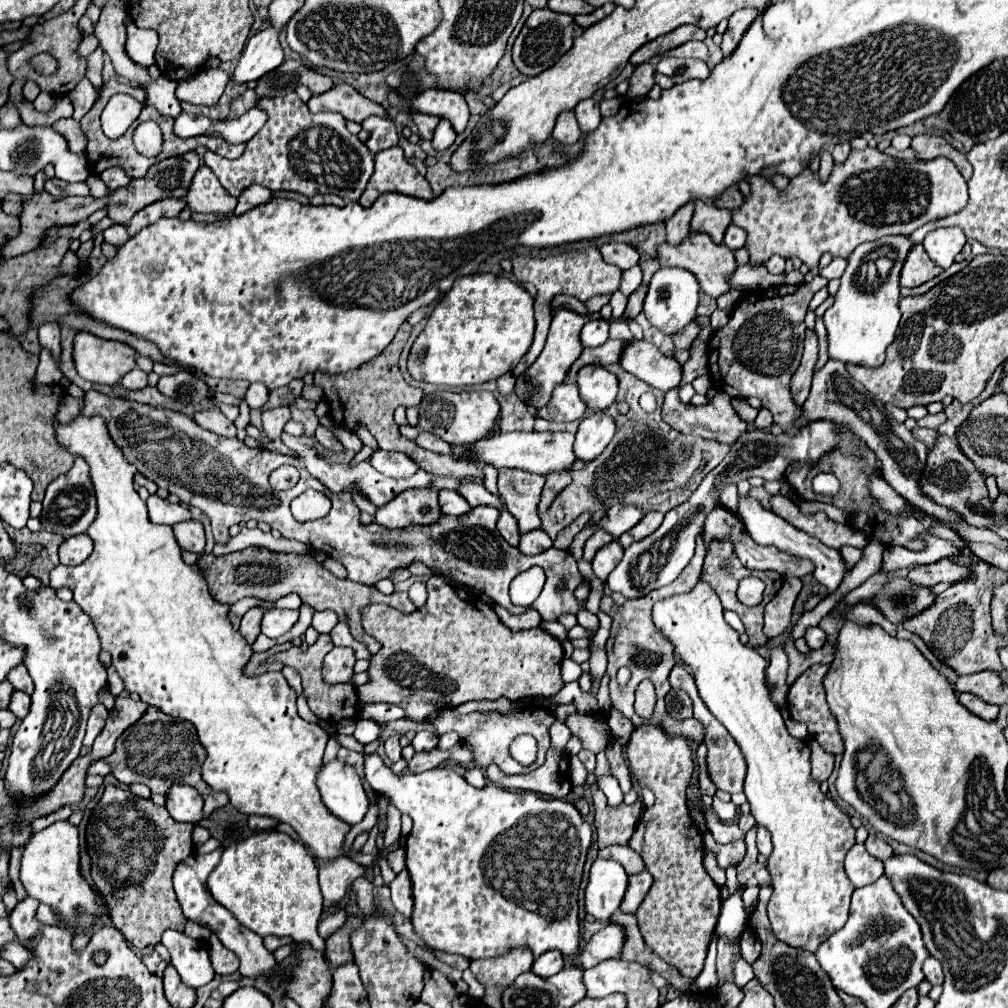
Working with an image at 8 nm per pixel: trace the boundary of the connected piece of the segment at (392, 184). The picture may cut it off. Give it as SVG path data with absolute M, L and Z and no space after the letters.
M392 146L374 156L376 170L360 196L362 206L374 204L374 200L384 192L400 192L408 196L418 196L430 200L432 188L430 182L418 174L418 170L406 160L404 150L400 146Z

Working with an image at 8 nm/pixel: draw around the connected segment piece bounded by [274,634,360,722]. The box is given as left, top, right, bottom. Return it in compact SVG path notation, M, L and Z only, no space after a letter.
M322 634L310 648L308 652L302 652L300 648L292 646L290 650L286 652L276 652L274 654L274 660L280 660L284 666L292 666L294 670L298 670L298 674L302 676L302 686L304 686L304 696L306 696L306 702L308 702L308 708L318 716L318 718L324 718L324 720L342 720L342 718L356 718L358 716L358 696L356 696L356 688L352 684L338 684L338 686L332 686L328 682L324 682L322 678L322 660L324 656L334 648L332 640L328 634Z

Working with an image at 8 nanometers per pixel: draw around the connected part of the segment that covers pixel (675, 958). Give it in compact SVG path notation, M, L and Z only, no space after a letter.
M654 724L636 728L626 752L636 782L642 788L650 788L656 796L654 806L646 808L628 842L642 856L646 870L654 878L650 894L636 912L636 920L646 946L664 962L676 966L682 976L694 980L704 968L722 898L720 888L702 866L702 834L686 816L686 786L694 770L690 746L684 738L670 738L660 730Z

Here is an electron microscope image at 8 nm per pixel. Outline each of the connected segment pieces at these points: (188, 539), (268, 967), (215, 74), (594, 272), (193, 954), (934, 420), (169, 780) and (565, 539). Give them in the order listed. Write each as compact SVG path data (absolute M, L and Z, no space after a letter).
M188 520L188 522L176 524L174 536L176 536L180 548L184 548L188 552L196 552L196 554L204 552L204 526L200 522Z
M220 846L220 848L216 848L216 850L210 852L210 854L196 854L196 856L186 858L184 862L180 862L180 864L176 866L176 870L174 870L174 876L172 876L176 898L178 898L178 902L180 902L180 906L182 906L182 910L184 910L184 916L186 916L188 920L194 920L194 922L198 922L198 924L210 928L210 930L222 940L222 944L224 944L226 948L230 948L230 950L240 958L242 966L238 968L238 972L240 972L242 976L250 976L250 978L270 976L270 974L274 974L274 972L278 970L280 964L276 962L276 958L272 956L272 952L266 950L262 938L260 938L256 932L250 932L246 926L242 926L242 924L236 920L236 916L232 916L232 912L228 912L226 908L222 908L222 906L210 896L210 892L208 892L208 886L206 886L208 876L212 874L212 868L218 866L222 852L224 852L224 848Z
M220 68L200 70L196 72L196 76L186 78L186 82L184 80L178 82L176 96L182 102L200 104L200 106L216 106L228 80L230 80L228 74L224 74Z
M586 248L586 250L578 250L578 252L570 252L570 254L562 254L562 256L550 256L550 258L514 258L514 276L520 280L520 282L528 282L528 284L534 284L536 290L538 290L538 296L536 296L536 302L534 302L534 312L536 312L536 334L534 334L534 342L530 346L530 350L526 352L526 356L520 360L520 364L510 370L508 374L500 376L496 380L498 384L498 392L502 396L508 396L510 392L514 392L514 386L516 386L516 380L518 376L528 370L536 356L542 352L542 346L546 342L546 336L548 336L548 326L550 326L550 318L552 318L552 312L550 312L550 300L556 296L556 294L570 294L570 296L576 296L578 300L586 302L588 298L592 296L598 296L598 294L608 294L608 292L616 292L620 288L620 280L622 280L622 270L618 266L610 266L602 260L602 254L598 248Z
M166 930L162 934L162 944L170 952L170 964L190 988L200 988L214 980L214 968L204 942L178 930Z
M938 412L938 414L926 414L924 418L918 420L918 426L926 426L926 428L932 428L932 430L938 430L946 420L946 414L944 412Z
M150 706L146 714L118 738L116 750L104 758L104 762L112 766L112 776L126 786L142 782L152 790L152 794L162 796L166 796L166 790L170 790L172 784L188 784L196 788L204 798L204 812L208 816L212 810L224 806L228 802L228 796L226 792L212 790L204 782L200 772L204 760L206 760L206 748L198 740L194 724L188 720L168 716L156 706Z
M586 514L586 516L580 516L578 520L574 520L574 524L570 524L570 528L564 528L560 534L558 534L558 538L554 540L554 548L560 548L560 550L564 550L564 548L568 548L570 544L572 544L572 540L574 540L574 536L588 524L588 520L590 520L590 514Z

